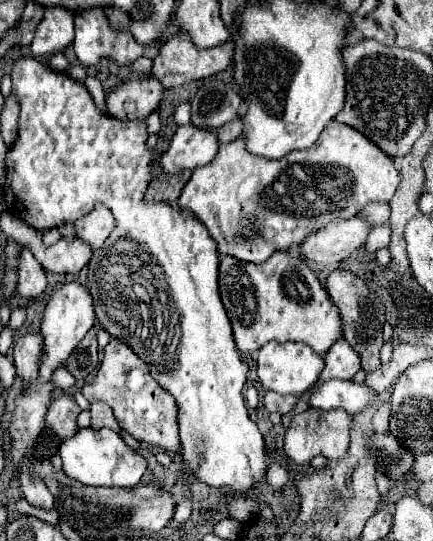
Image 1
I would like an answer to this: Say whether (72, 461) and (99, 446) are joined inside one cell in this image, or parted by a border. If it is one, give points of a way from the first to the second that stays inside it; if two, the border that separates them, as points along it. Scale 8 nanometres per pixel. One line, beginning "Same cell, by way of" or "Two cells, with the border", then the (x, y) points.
Same cell, by way of (70, 454)

